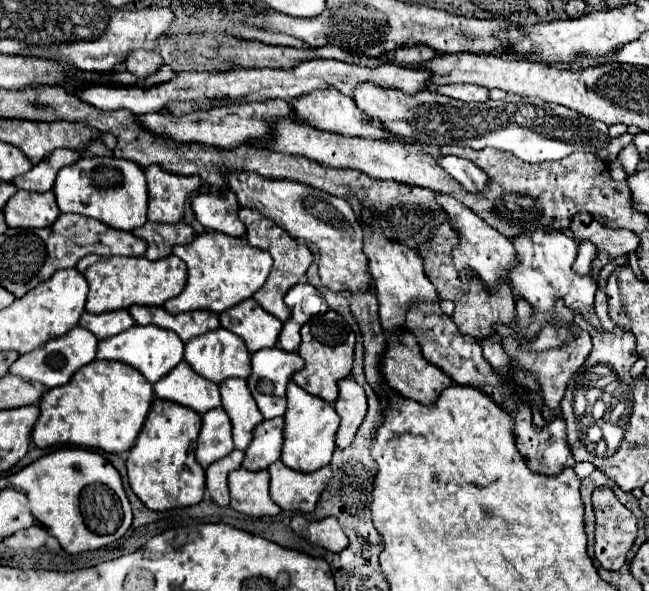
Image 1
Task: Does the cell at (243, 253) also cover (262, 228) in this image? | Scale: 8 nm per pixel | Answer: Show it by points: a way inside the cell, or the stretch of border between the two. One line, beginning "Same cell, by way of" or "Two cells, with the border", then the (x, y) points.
Two cells, with the border (246, 239), (251, 246), (269, 252), (274, 260), (269, 278), (267, 278), (265, 285), (253, 294), (253, 297)

